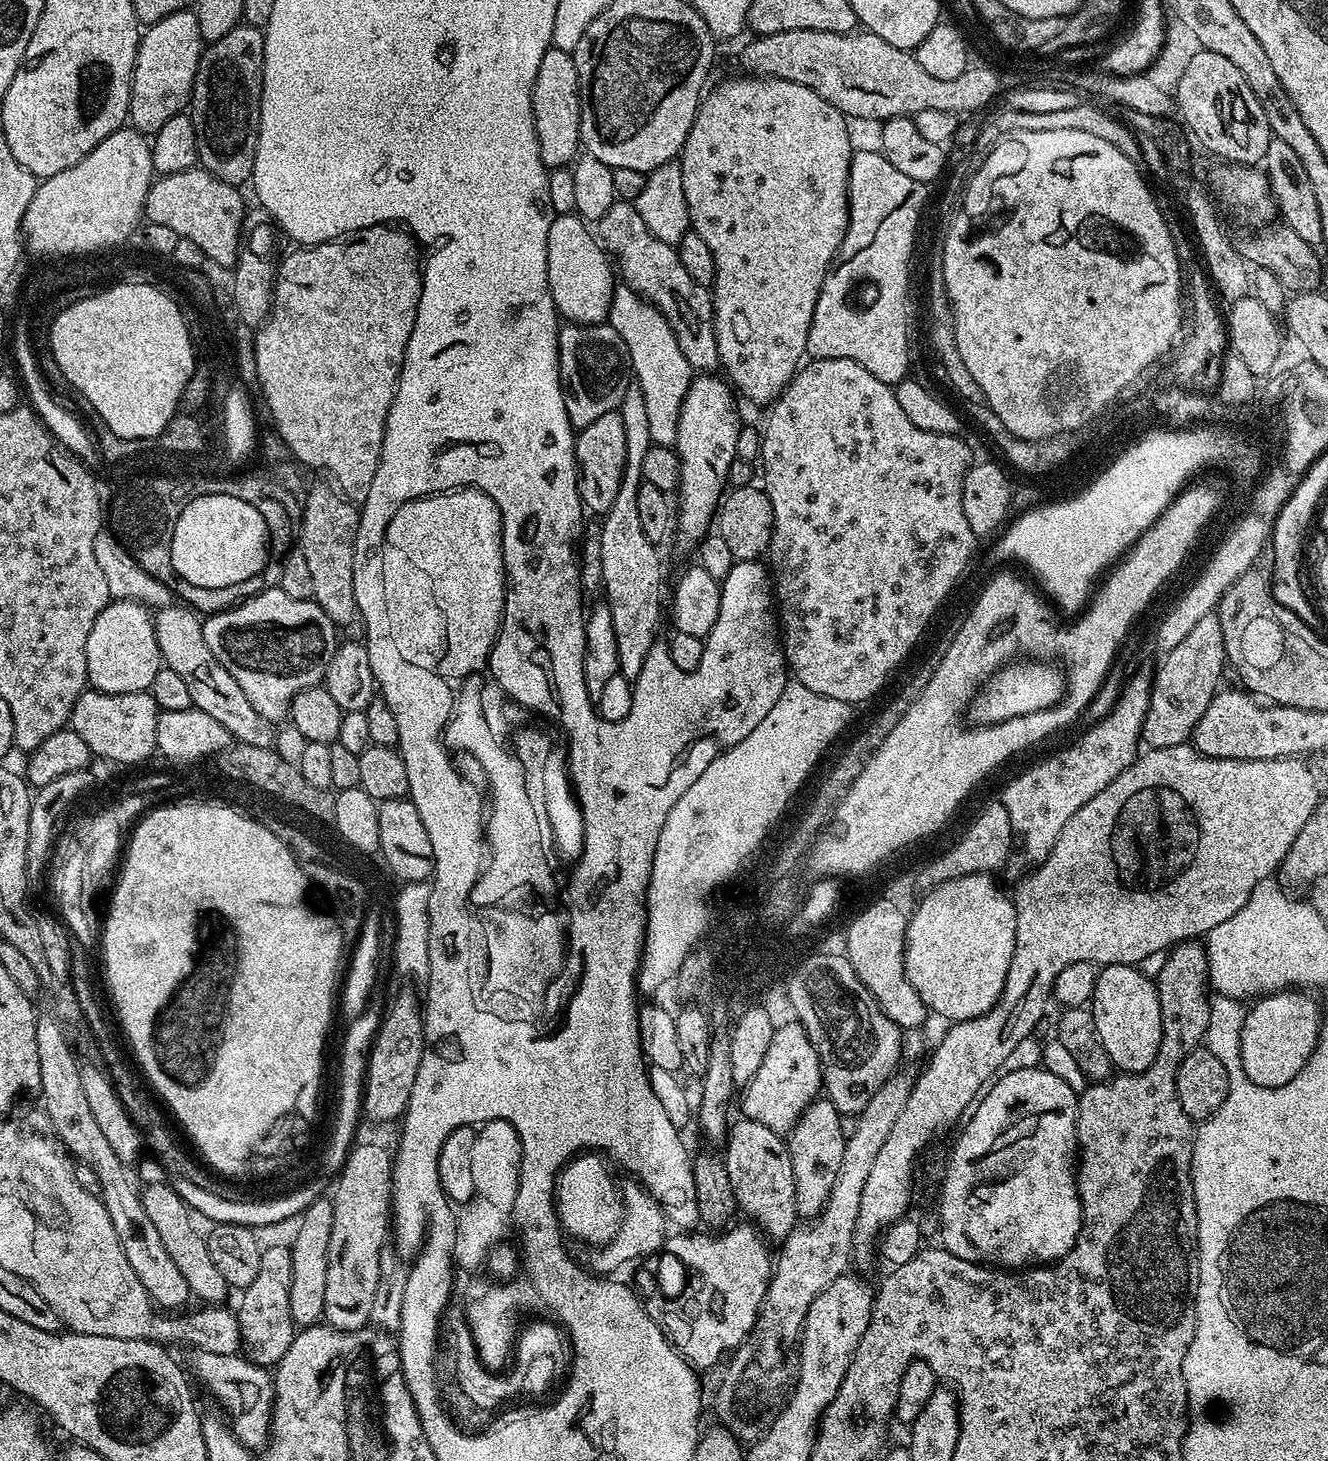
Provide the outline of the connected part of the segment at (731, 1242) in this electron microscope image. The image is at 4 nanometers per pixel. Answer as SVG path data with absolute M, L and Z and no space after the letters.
M748 1222L743 1223L737 1223L719 1234L692 1230L687 1234L676 1234L680 1236L667 1237L666 1240L667 1248L676 1248L676 1252L680 1252L680 1256L696 1268L696 1276L708 1284L708 1292L716 1292L716 1296L720 1296L720 1304L724 1304L724 1312L720 1312L720 1316L728 1316L728 1320L720 1324L720 1340L724 1340L724 1344L729 1344L733 1350L750 1334L774 1271L774 1256L768 1253L769 1241L759 1228Z

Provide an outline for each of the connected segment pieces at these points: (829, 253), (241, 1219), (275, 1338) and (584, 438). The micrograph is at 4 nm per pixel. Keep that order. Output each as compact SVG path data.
M739 75L733 80L722 81L712 93L709 91L701 99L700 109L697 110L694 122L690 126L690 134L686 138L684 149L680 152L678 163L691 231L696 232L698 238L706 242L710 254L714 254L716 277L712 280L710 291L714 330L720 355L719 365L724 368L723 375L730 381L731 387L741 397L744 395L746 399L753 400L756 404L768 406L784 393L788 383L796 377L806 360L814 306L818 302L822 282L835 261L836 252L842 246L848 229L848 179L854 145L848 137L849 121L844 113L837 110L830 102L826 102L822 94L810 90L810 86L802 86L793 80L780 80L777 76Z
M313 1175L309 1184L304 1184L301 1188L278 1197L277 1200L227 1200L226 1197L219 1196L218 1193L211 1192L210 1189L203 1188L192 1180L175 1181L174 1187L178 1197L182 1198L185 1206L197 1217L205 1216L212 1224L245 1224L247 1228L263 1230L267 1224L280 1224L283 1220L295 1221L300 1213L306 1211L315 1200L321 1199L330 1188L330 1184L327 1184L321 1176Z
M272 1244L262 1251L262 1266L258 1270L258 1278L243 1289L238 1307L238 1323L242 1352L247 1359L263 1368L271 1369L290 1350L290 1342L294 1342L298 1325L292 1321L290 1314L290 1278L292 1277L291 1247Z
M618 412L602 414L590 422L590 426L579 429L576 438L576 481L580 491L580 502L589 513L603 514L617 497L622 482L623 467L626 466L626 439L622 418Z

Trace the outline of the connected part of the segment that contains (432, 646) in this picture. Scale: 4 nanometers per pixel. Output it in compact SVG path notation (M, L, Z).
M462 488L412 499L390 518L382 546L386 618L390 618L390 634L394 634L398 654L411 665L447 680L462 680L483 671L499 636L506 584L501 550L501 511L485 492Z

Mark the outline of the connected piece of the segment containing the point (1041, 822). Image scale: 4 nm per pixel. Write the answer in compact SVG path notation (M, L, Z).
M1140 672L1136 677L1129 679L1120 691L1116 705L1108 716L1088 726L1084 733L1073 742L1069 748L1048 756L1045 760L1037 762L1033 768L1025 770L1021 776L1016 776L1004 788L1002 802L1006 806L1006 814L1010 814L1013 833L1018 837L1018 844L1024 847L1024 856L1029 860L1029 865L1035 866L1044 861L1054 850L1054 842L1058 842L1058 834L1062 834L1062 826L1070 822L1070 818L1079 808L1086 806L1094 794L1106 790L1122 770L1126 770L1135 762L1142 748L1142 737L1144 734L1144 719L1148 709L1148 697L1152 694L1153 677Z

